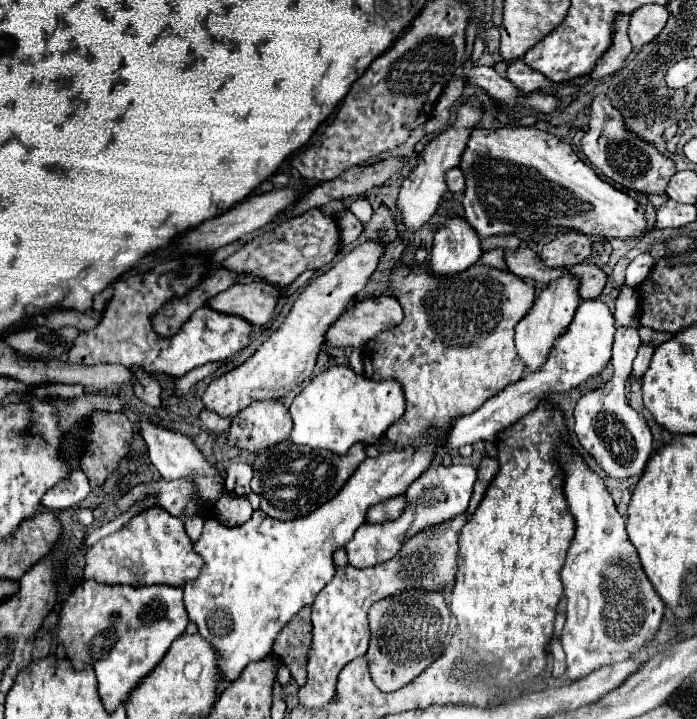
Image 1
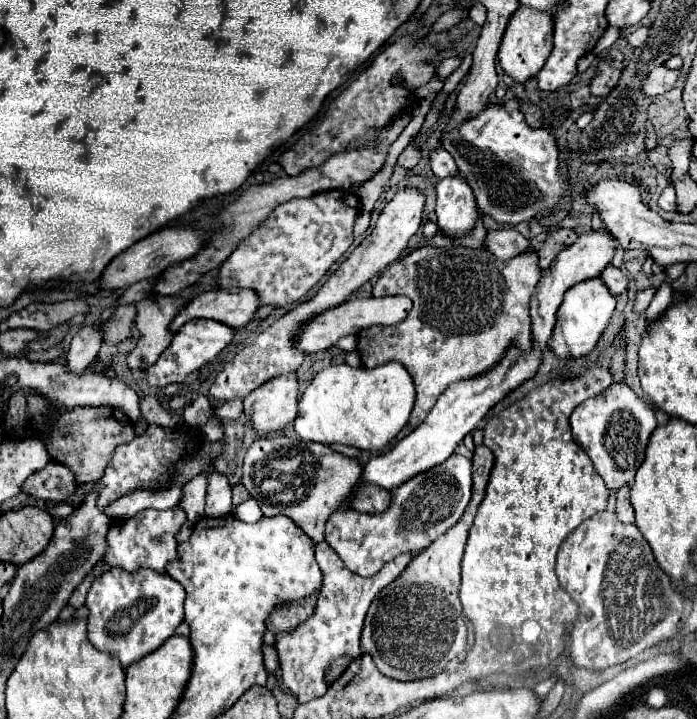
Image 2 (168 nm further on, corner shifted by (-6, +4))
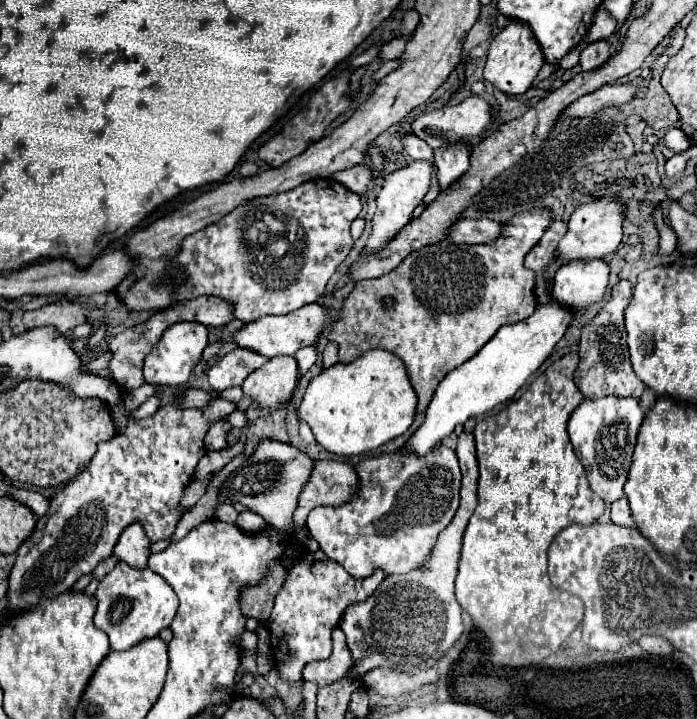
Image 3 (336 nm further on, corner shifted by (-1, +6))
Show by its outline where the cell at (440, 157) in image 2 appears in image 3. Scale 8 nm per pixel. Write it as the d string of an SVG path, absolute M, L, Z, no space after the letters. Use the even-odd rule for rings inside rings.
M414 134L402 136L402 146L404 146L406 154L408 154L412 160L432 160L432 158L434 158L432 148L428 148L428 144L422 142L420 138L416 138Z

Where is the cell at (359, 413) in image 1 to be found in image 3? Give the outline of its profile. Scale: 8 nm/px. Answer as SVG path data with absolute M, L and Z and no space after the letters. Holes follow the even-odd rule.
M374 348L366 354L362 354L360 358L352 360L350 364L338 362L332 368L318 374L316 378L312 378L306 388L304 400L298 408L298 414L302 420L308 422L308 426L312 428L312 434L316 436L316 440L322 448L326 448L334 454L362 454L362 452L370 452L370 450L394 440L396 436L404 434L410 428L410 424L414 422L416 402L418 402L418 398L410 384L404 362L398 356L392 356L392 352Z

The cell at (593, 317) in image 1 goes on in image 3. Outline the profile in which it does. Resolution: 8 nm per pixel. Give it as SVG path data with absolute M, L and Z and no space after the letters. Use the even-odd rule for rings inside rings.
M580 258L576 262L568 262L560 266L560 270L554 276L554 290L552 298L564 306L570 306L574 312L584 312L592 304L600 302L604 296L604 290L608 286L608 264L604 260L586 260Z

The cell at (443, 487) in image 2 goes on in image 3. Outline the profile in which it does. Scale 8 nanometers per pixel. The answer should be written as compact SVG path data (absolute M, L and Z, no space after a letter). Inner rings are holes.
M444 444L434 446L426 456L416 456L408 450L396 450L390 454L370 456L356 464L358 494L342 506L316 506L306 520L310 536L320 544L320 550L334 562L338 562L350 576L368 578L372 572L382 570L390 574L406 574L408 570L420 568L434 544L438 534L450 524L460 502L460 468L456 452Z

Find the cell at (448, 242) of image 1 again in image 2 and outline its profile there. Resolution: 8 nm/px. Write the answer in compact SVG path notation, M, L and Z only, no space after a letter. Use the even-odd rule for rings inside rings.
M461 176L443 178L437 182L437 226L451 240L471 234L479 220L475 196Z

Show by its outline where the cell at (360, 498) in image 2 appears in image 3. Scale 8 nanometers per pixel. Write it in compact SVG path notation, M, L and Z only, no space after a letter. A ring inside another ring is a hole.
M318 460L304 490L300 492L294 526L302 528L306 524L308 512L314 506L340 506L348 502L356 490L358 476L352 466L336 460Z

